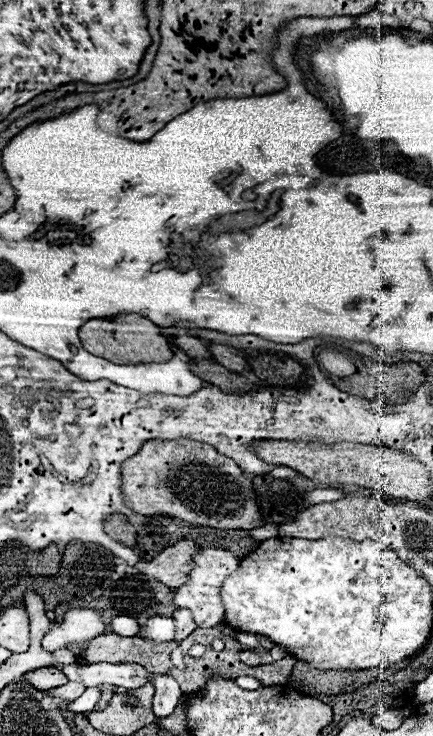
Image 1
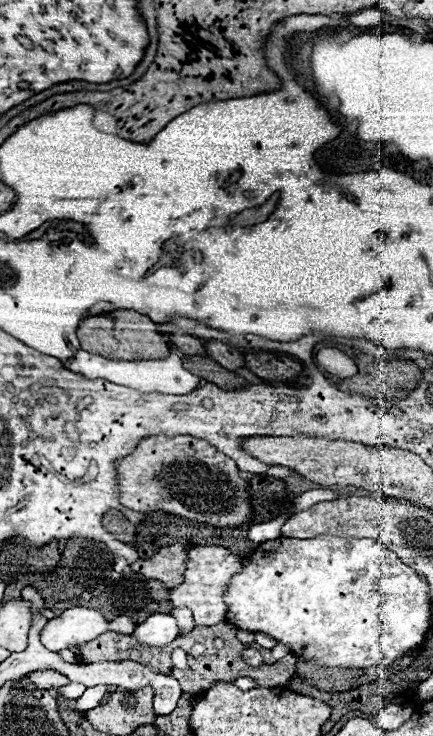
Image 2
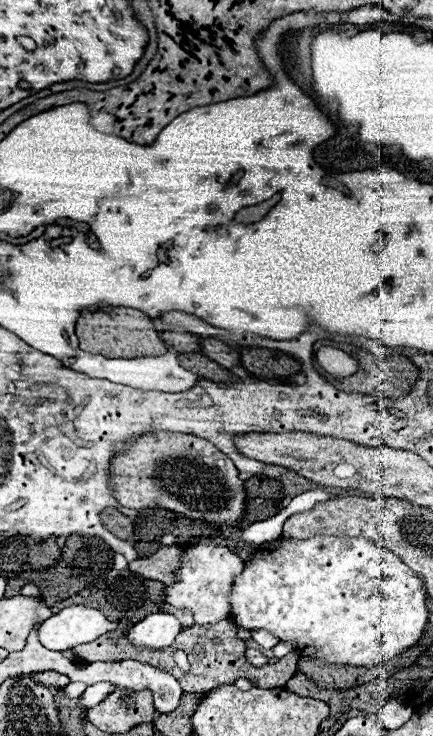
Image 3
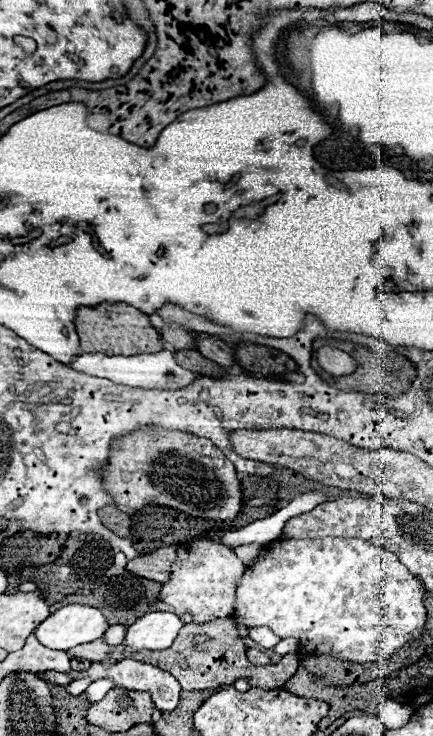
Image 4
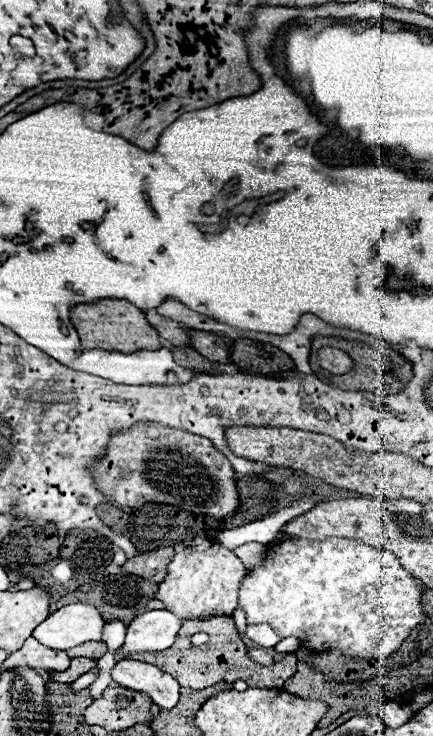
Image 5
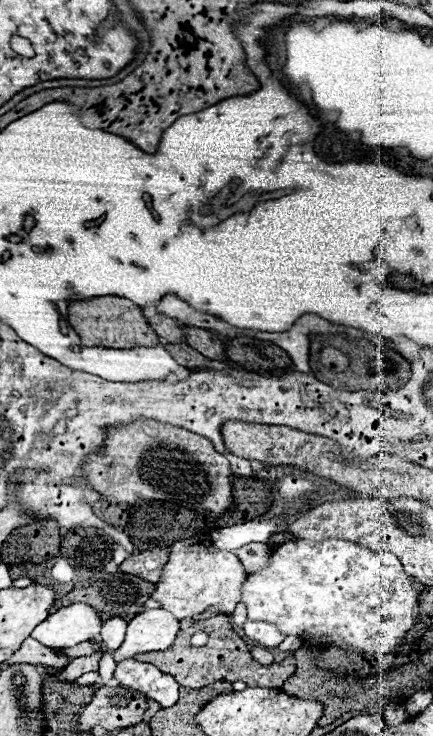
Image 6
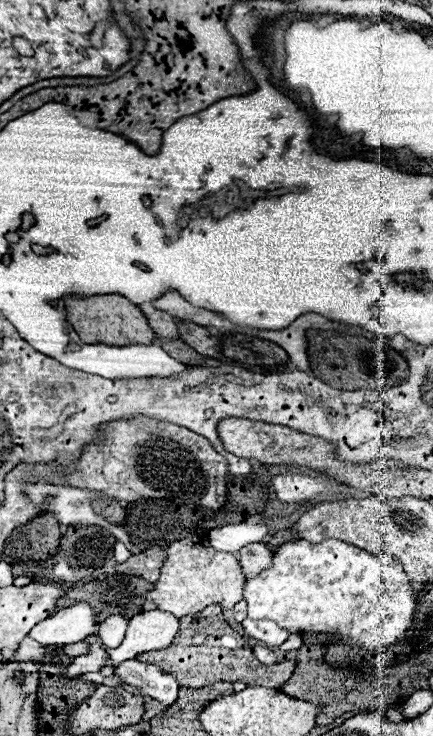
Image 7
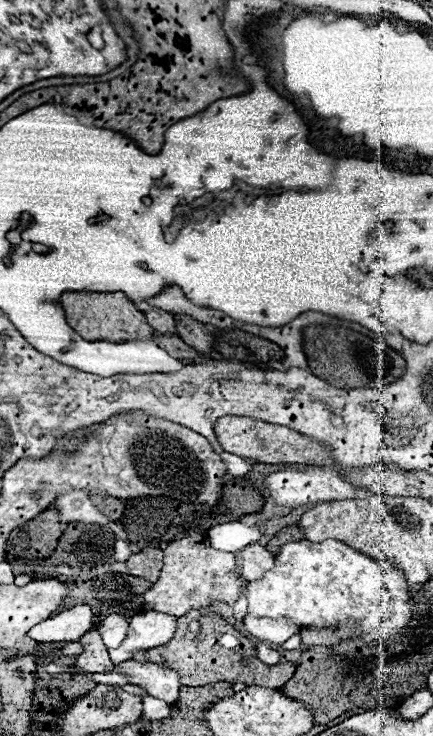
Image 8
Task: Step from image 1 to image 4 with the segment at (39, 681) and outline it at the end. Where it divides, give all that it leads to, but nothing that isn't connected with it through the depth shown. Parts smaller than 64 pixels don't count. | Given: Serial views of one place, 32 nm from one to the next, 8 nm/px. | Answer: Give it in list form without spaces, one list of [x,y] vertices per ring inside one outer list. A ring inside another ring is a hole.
[[[44,672],[44,674],[38,674],[38,678],[46,680],[46,684],[54,684],[54,686],[66,686],[72,682],[70,674],[60,674],[60,672]]]

